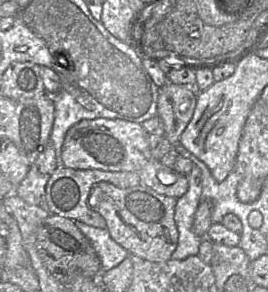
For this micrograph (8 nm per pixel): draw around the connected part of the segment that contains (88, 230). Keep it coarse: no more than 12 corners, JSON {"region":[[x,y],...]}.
{"region":[[81,221],[76,226],[91,241],[101,273],[116,267],[130,253],[107,228]]}

